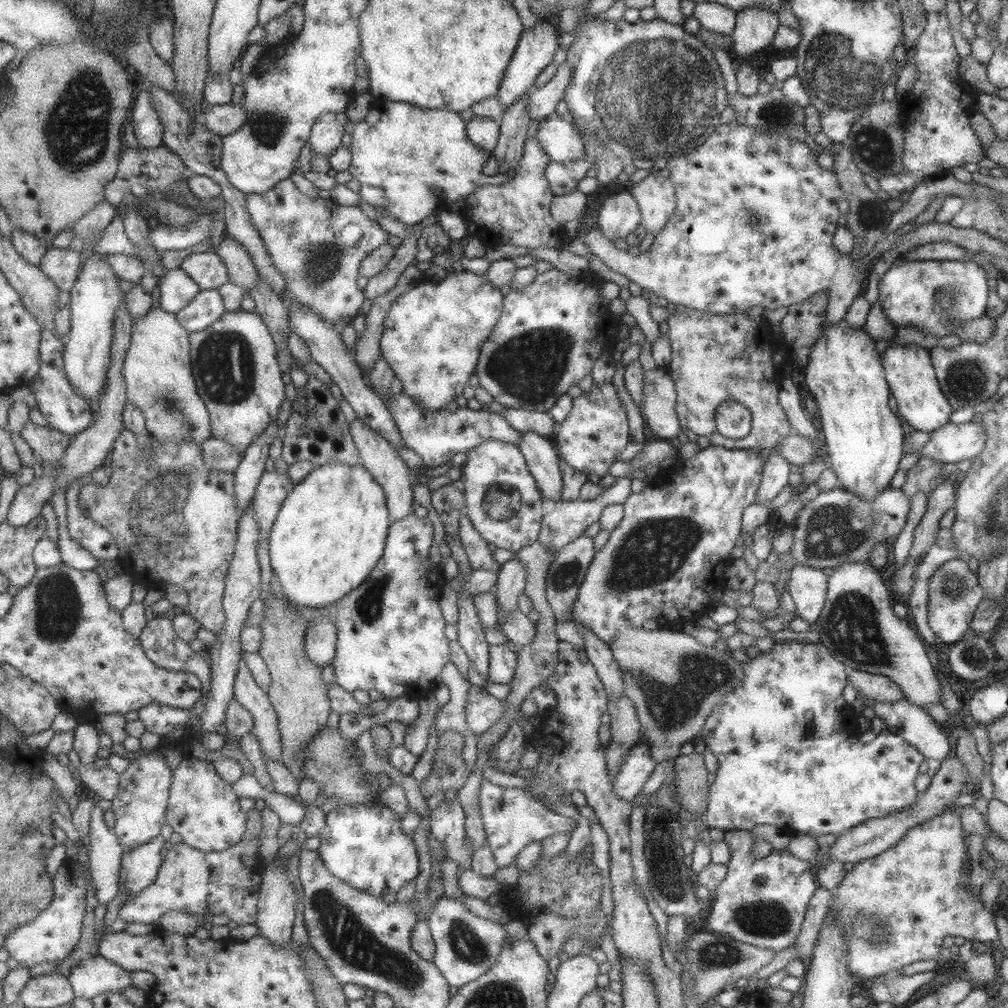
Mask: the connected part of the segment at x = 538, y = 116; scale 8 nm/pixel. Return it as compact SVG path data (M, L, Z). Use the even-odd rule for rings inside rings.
M563 62L557 74L543 88L535 88L531 92L531 101L529 101L529 114L533 122L541 122L548 116L555 113L557 104L564 100L565 93L569 85L573 83L575 74L573 66L569 62Z

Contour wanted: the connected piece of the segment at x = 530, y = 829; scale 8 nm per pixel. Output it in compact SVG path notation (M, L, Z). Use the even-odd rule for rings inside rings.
M487 779L483 780L483 784L481 784L479 806L482 808L488 843L495 852L497 865L500 868L511 866L529 844L542 842L551 836L572 834L576 828L576 820L553 812L540 800L533 798L526 789L504 788Z

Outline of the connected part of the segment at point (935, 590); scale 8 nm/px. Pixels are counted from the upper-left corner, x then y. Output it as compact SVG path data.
M953 558L939 564L927 582L927 623L941 642L954 643L968 631L976 606L983 600L983 588L979 586L977 573L967 568L967 560Z

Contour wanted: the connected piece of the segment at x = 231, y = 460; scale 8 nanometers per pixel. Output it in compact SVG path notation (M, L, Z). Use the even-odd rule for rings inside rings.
M219 438L207 439L203 443L203 452L205 452L205 462L209 464L208 466L223 473L234 474L243 460L243 456L239 456L235 446Z

